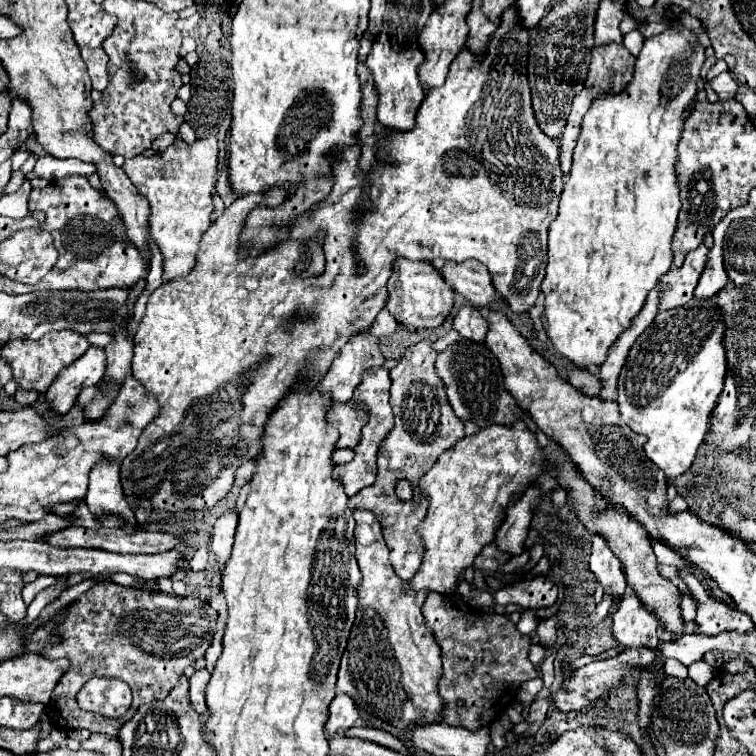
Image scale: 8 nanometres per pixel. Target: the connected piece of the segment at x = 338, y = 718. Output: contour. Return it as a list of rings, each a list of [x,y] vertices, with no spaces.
[[[336,694],[330,704],[330,718],[326,722],[326,736],[334,736],[340,730],[348,730],[358,720],[358,710],[350,696]]]

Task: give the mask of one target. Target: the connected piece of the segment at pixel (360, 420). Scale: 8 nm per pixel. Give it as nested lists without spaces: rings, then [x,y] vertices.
[[[348,400],[344,404],[336,404],[330,414],[328,422],[340,432],[340,440],[336,448],[356,448],[360,442],[360,432],[368,422],[368,412],[356,404],[356,400]]]

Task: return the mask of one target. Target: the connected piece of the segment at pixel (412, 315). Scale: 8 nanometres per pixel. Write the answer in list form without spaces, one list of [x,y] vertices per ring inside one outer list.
[[[398,258],[392,264],[392,270],[396,274],[388,280],[388,302],[386,302],[390,314],[408,328],[416,328],[416,330],[438,328],[452,310],[454,304],[452,286],[444,282],[444,278],[430,262],[412,262],[406,258]]]

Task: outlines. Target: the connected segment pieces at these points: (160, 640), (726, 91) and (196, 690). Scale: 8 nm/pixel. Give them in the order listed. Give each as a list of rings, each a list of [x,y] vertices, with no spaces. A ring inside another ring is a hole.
[[[98,582],[78,600],[64,608],[62,622],[48,622],[36,628],[26,640],[26,652],[46,658],[68,658],[70,668],[56,684],[50,718],[62,730],[83,728],[116,736],[140,704],[162,700],[184,674],[184,668],[204,656],[216,632],[216,612],[196,596],[178,598],[164,592],[144,592]],[[54,638],[60,638],[58,642]],[[94,676],[112,676],[132,688],[132,706],[120,718],[110,719],[78,708],[76,694]]]
[[[722,72],[720,76],[716,76],[712,82],[710,82],[712,90],[718,94],[720,100],[730,100],[734,98],[736,90],[738,90],[738,82],[732,78],[730,72]]]
[[[206,668],[202,670],[196,670],[194,676],[188,680],[190,682],[190,702],[192,702],[192,708],[202,714],[206,712],[206,702],[204,702],[204,692],[206,692],[206,684],[210,680],[210,672]]]

